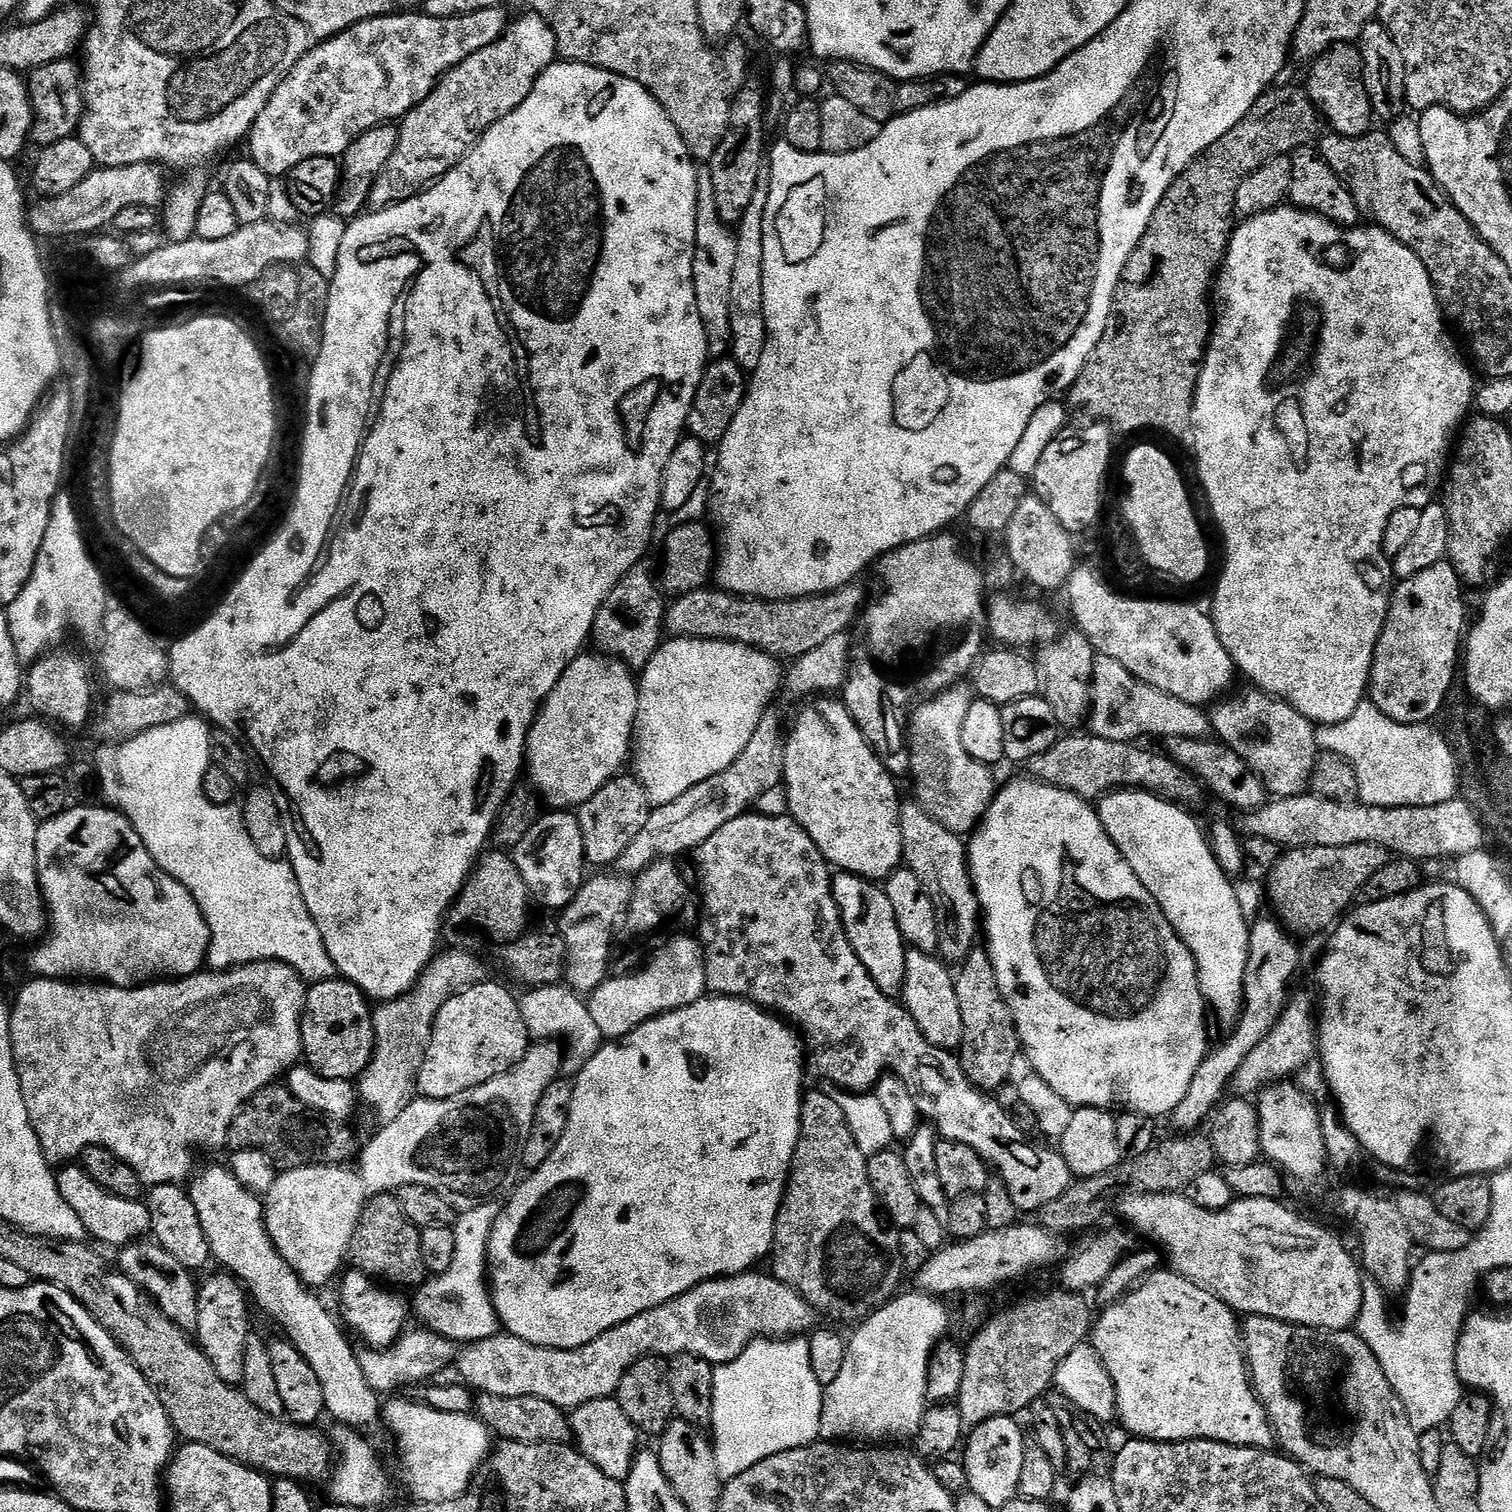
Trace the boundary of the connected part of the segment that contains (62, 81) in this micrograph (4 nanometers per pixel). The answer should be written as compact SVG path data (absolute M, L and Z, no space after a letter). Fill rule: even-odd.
M72 58L59 60L50 66L42 66L27 73L26 83L34 117L31 143L40 144L41 149L46 149L54 146L54 142L73 139L84 116L84 82L81 65Z

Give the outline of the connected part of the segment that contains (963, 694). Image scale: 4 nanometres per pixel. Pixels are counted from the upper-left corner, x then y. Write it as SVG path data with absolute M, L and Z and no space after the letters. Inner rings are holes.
M952 686L941 691L937 700L917 703L906 728L906 761L912 767L916 788L920 791L918 803L942 826L964 838L977 827L978 818L996 797L998 783L992 777L993 769L978 762L966 750L963 726L974 696L964 686Z

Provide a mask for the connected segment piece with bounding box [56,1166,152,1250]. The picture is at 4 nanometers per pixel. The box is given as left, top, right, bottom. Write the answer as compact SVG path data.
M64 1166L59 1169L56 1185L66 1206L70 1206L70 1210L74 1210L78 1218L82 1218L82 1226L89 1237L93 1236L94 1239L109 1244L114 1250L121 1250L127 1244L137 1243L151 1233L147 1203L115 1196L88 1176L83 1167L72 1167L76 1166Z

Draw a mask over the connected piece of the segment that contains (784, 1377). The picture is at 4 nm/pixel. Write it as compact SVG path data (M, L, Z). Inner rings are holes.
M757 1338L738 1358L734 1358L728 1364L721 1364L716 1368L714 1374L714 1386L712 1387L712 1427L711 1435L714 1437L714 1447L716 1450L716 1465L720 1470L720 1475L725 1481L735 1478L746 1470L750 1470L758 1462L770 1458L779 1452L801 1448L807 1444L817 1443L821 1439L820 1419L822 1418L822 1406L824 1405L824 1389L820 1385L818 1378L815 1377L814 1370L811 1368L810 1346L809 1341L804 1338Z

